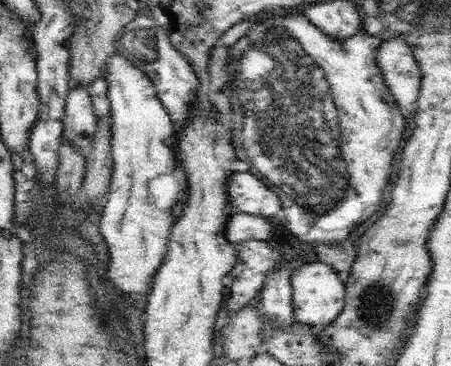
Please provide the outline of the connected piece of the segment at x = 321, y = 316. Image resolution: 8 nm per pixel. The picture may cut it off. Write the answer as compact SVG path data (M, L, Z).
M311 262L293 269L290 278L293 294L293 312L295 319L308 325L323 326L335 321L345 304L346 286L339 278L333 266L325 262Z

